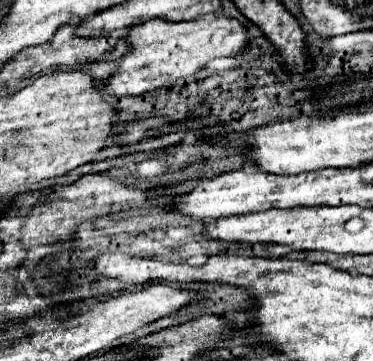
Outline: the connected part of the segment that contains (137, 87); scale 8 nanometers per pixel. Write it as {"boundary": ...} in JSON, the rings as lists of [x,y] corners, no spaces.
{"boundary":[[[224,16],[200,18],[190,22],[160,22],[152,20],[140,26],[134,26],[124,40],[132,46],[128,54],[124,54],[114,72],[108,78],[108,92],[116,98],[122,96],[140,96],[144,92],[156,90],[166,82],[176,82],[178,78],[192,76],[212,58],[220,56],[236,56],[246,48],[246,30],[238,20],[230,20]]]}

